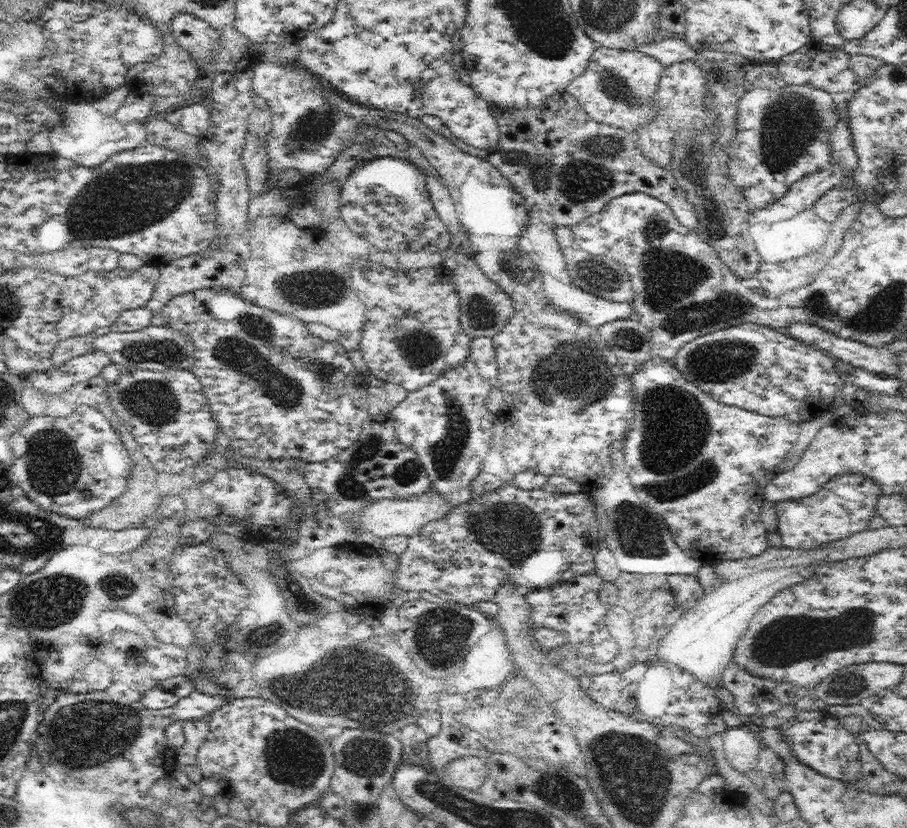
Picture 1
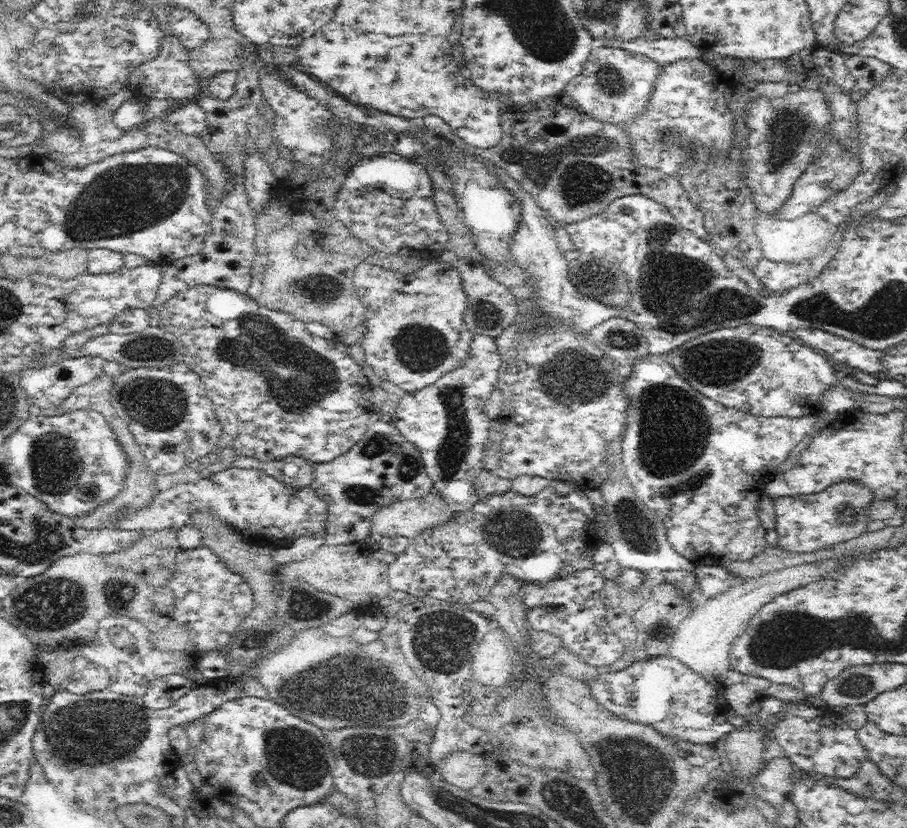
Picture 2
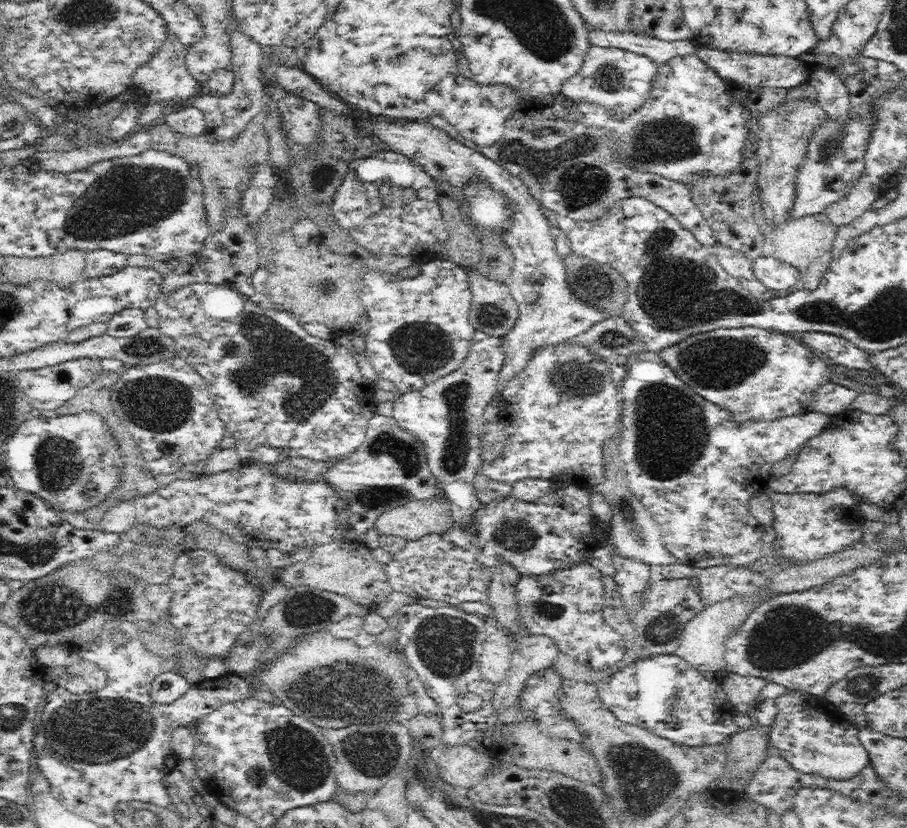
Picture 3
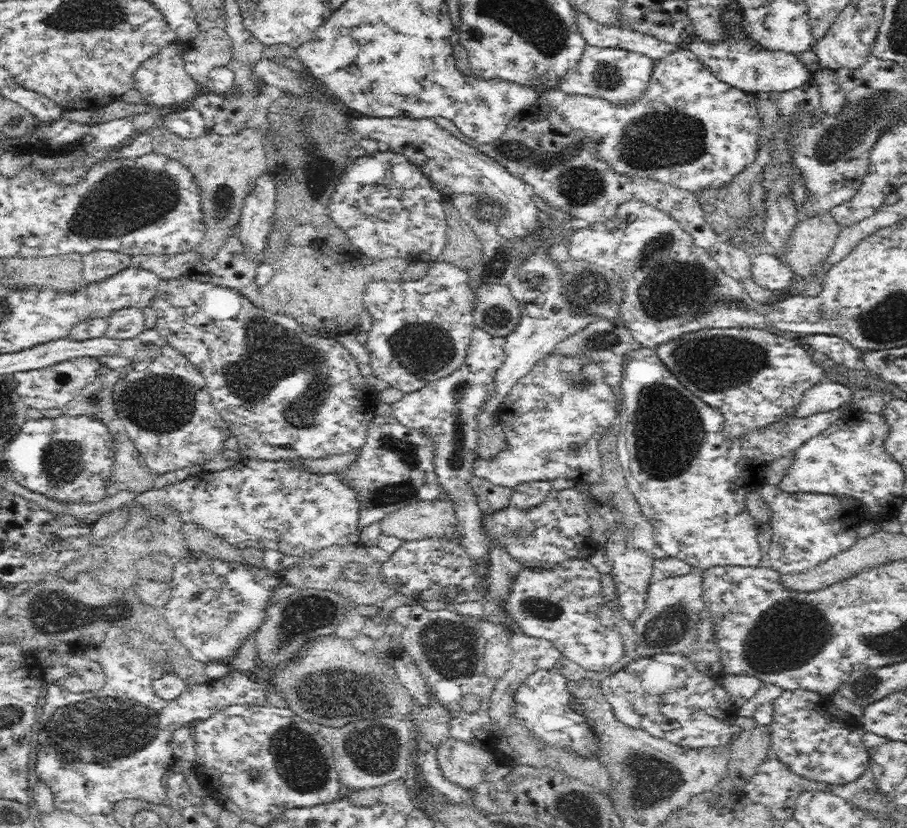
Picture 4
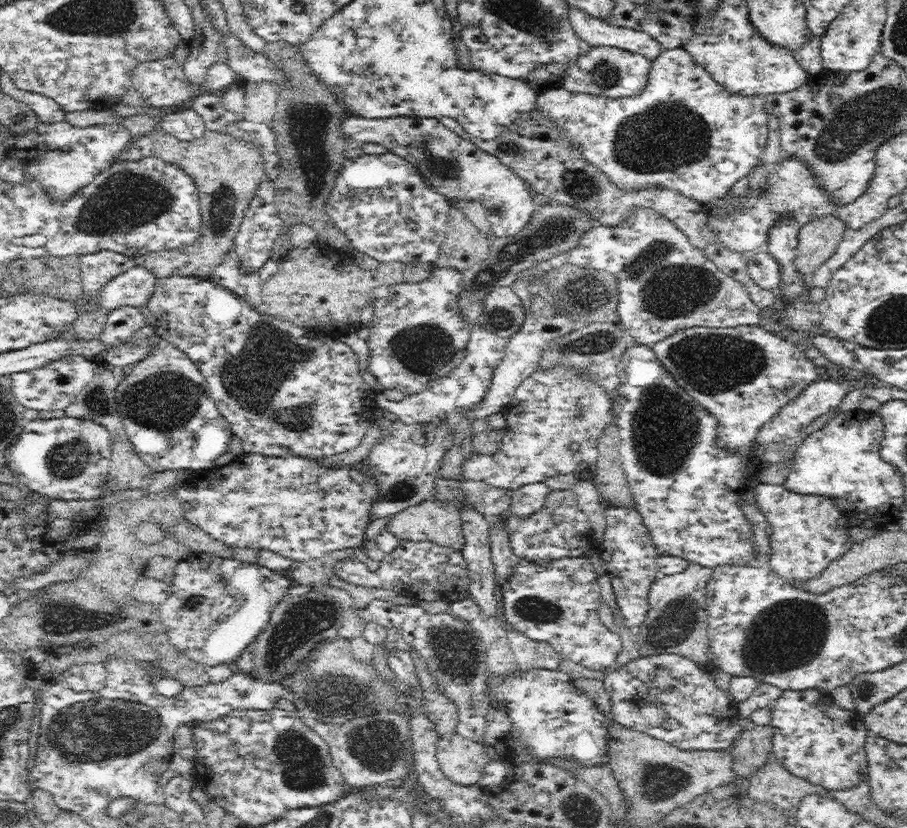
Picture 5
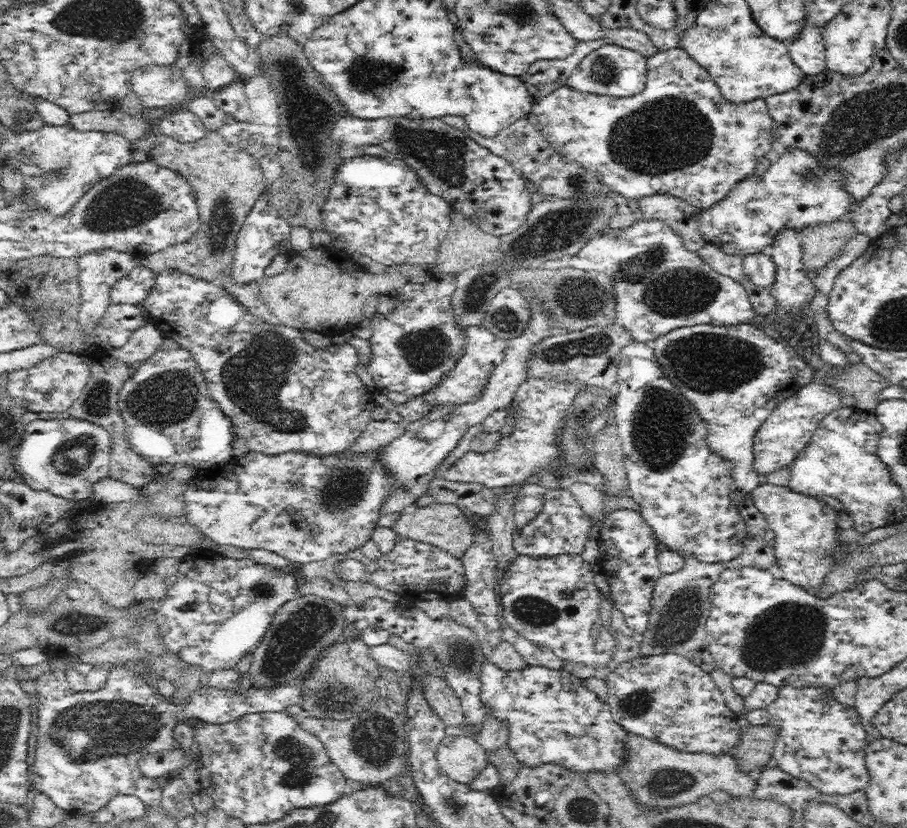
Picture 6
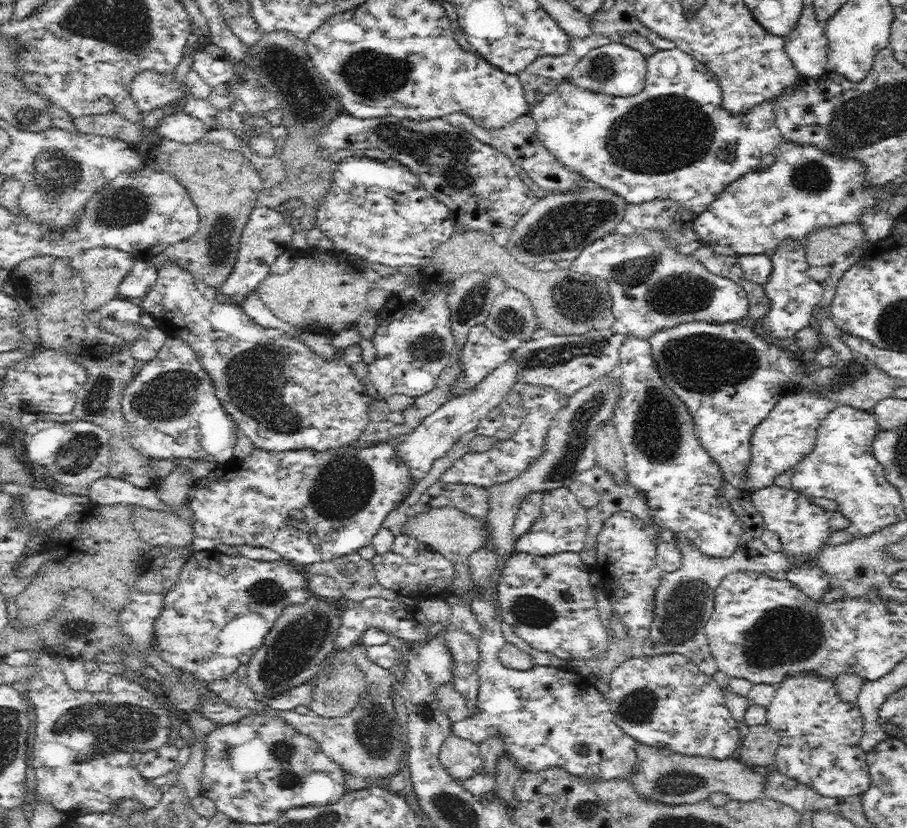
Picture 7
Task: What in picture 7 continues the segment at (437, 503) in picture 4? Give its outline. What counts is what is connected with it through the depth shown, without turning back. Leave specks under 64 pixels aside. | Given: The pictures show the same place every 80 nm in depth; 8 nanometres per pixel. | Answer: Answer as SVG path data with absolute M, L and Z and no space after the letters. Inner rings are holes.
M437 506L418 515L410 513L406 524L402 526L402 532L404 535L430 543L434 549L454 562L457 575L454 576L453 594L456 598L466 598L473 584L467 567L467 556L482 545L488 544L489 540L489 532L485 527L484 519L476 518L454 506Z

